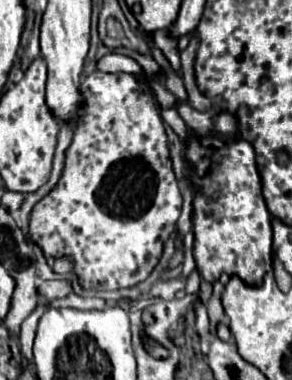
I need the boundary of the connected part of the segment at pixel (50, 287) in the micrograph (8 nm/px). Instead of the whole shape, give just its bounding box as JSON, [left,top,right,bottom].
[39,280,71,300]

